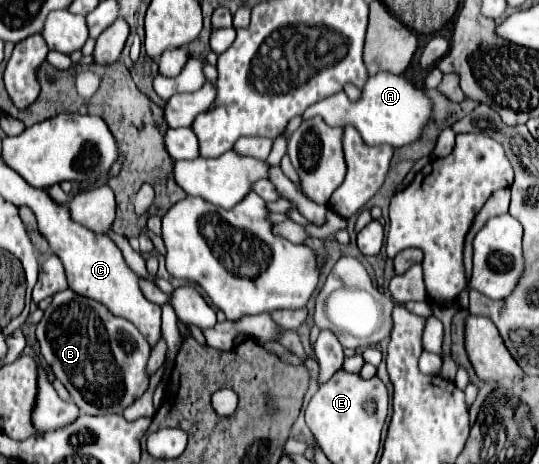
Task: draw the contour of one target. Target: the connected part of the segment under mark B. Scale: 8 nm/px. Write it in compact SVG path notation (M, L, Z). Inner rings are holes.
M70 289L54 293L50 307L44 309L42 321L36 325L36 339L40 343L42 357L52 367L56 379L64 383L72 401L78 409L86 415L106 415L106 413L122 413L128 405L132 405L146 389L148 389L148 375L146 375L146 361L150 357L150 345L140 337L140 331L120 317L112 317L104 305L84 299Z

